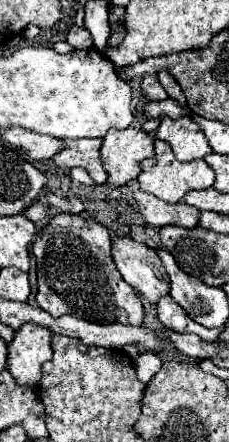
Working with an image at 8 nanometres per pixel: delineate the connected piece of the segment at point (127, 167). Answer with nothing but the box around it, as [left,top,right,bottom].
[100,127,154,187]

